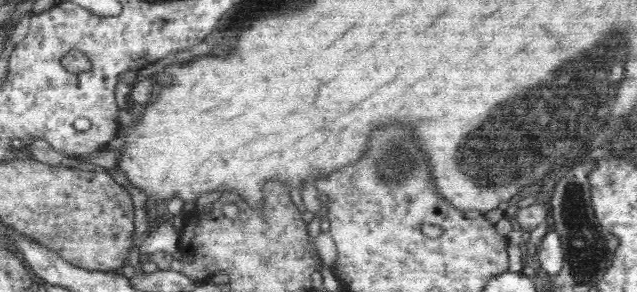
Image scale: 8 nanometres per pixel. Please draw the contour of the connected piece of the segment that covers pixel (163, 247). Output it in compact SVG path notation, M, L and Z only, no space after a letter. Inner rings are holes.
M162 222L149 236L143 236L139 245L140 265L147 261L151 253L176 253L176 244L180 239L180 232L172 226L172 222Z

